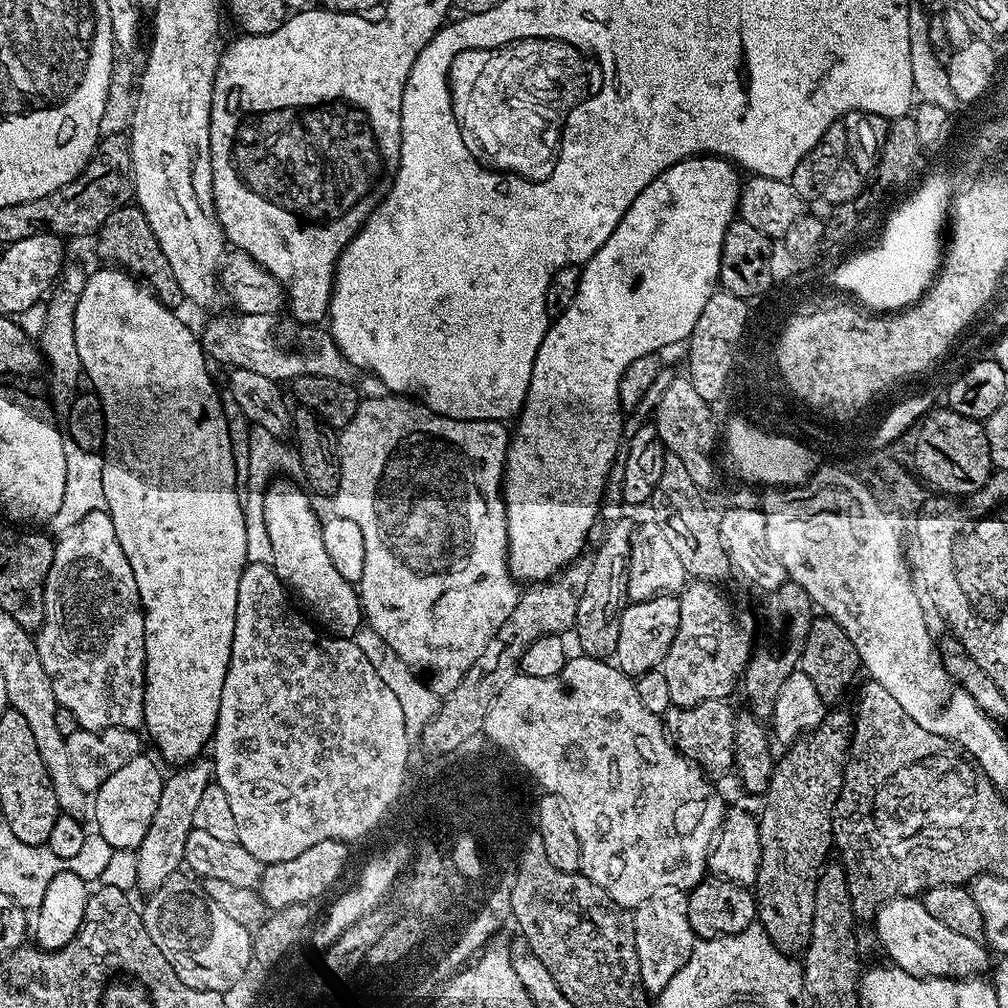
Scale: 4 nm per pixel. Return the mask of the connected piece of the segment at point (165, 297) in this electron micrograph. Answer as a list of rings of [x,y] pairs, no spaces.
[[[129,202],[123,208],[114,210],[114,214],[110,214],[110,218],[106,218],[106,222],[100,227],[100,231],[95,233],[95,240],[96,252],[104,259],[101,261],[105,265],[142,278],[143,283],[162,302],[162,306],[176,310],[179,309],[179,304],[185,303],[182,286],[178,286],[178,278],[174,278],[174,270],[170,270],[170,261],[166,258],[166,254],[162,254],[162,250],[158,246],[158,238],[154,238],[154,230],[150,230],[150,222],[146,222],[146,214],[142,214],[142,210],[135,203]]]

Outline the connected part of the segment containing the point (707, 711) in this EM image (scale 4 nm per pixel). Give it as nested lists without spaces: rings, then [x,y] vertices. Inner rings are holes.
[[[711,700],[698,702],[698,706],[689,708],[673,706],[662,717],[666,731],[680,753],[712,778],[717,778],[716,776],[722,775],[723,772],[731,773],[734,768],[736,712],[730,705],[728,700]]]

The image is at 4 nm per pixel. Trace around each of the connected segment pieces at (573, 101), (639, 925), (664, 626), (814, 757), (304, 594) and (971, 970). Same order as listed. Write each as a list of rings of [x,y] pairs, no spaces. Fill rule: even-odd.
[[[562,38],[516,40],[495,49],[492,56],[492,64],[484,68],[468,103],[462,142],[479,164],[493,172],[506,172],[528,180],[530,186],[545,184],[559,168],[570,114],[583,104],[592,104],[595,96],[600,96],[600,91],[608,84],[606,70],[591,55]]]
[[[659,888],[655,894],[650,894],[646,902],[642,902],[634,910],[634,942],[638,946],[638,966],[640,977],[644,983],[644,991],[649,994],[658,994],[686,966],[692,948],[698,942],[698,937],[692,932],[688,917],[688,892],[682,888]]]
[[[672,594],[625,603],[620,610],[618,646],[614,653],[616,667],[633,678],[659,669],[666,658],[666,650],[670,650],[670,642],[674,642],[674,634],[678,634],[679,617],[680,601]]]
[[[829,711],[818,727],[793,742],[788,753],[773,763],[764,809],[758,812],[761,862],[754,885],[756,920],[785,954],[803,953],[810,942],[816,883],[829,859],[828,851],[834,848],[832,811],[842,790],[853,723],[851,711]]]
[[[276,478],[265,490],[266,531],[273,546],[271,565],[285,589],[294,596],[296,592],[297,601],[304,600],[305,606],[314,615],[324,619],[323,627],[331,635],[355,637],[362,627],[362,609],[357,589],[346,582],[346,578],[342,578],[342,574],[338,574],[334,566],[330,566],[326,546],[322,543],[321,524],[311,506],[312,496],[297,484]]]
[[[895,896],[885,900],[876,911],[874,927],[883,955],[888,955],[892,959],[889,961],[906,970],[906,974],[964,979],[979,975],[990,957],[980,940],[955,933],[927,912],[923,899],[914,896]]]

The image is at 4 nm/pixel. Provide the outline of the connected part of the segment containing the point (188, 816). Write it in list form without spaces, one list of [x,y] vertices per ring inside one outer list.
[[[197,758],[190,764],[177,767],[173,772],[176,773],[172,777],[169,775],[164,781],[162,794],[159,795],[158,806],[146,836],[134,849],[137,858],[136,888],[144,891],[144,894],[151,894],[154,890],[158,890],[162,882],[166,882],[181,871],[184,864],[186,838],[190,838],[192,833],[192,823],[198,802],[206,786],[214,782],[214,769],[211,759],[208,758]]]

